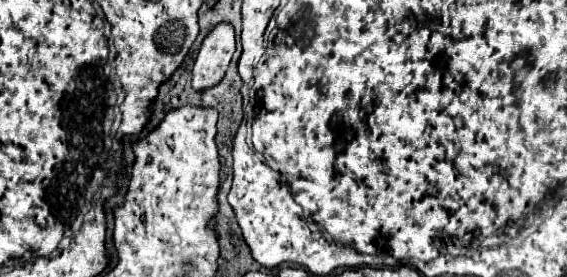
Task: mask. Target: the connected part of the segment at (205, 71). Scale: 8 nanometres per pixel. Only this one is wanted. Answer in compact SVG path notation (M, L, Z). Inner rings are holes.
M219 22L203 40L195 66L193 88L203 90L223 80L225 70L235 52L235 30L231 22Z

